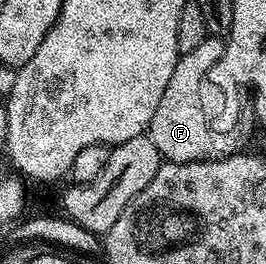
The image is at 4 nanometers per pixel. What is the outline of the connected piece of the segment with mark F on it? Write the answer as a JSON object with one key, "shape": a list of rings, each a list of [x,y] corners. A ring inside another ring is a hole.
{"shape":[[[206,36],[203,41],[199,43],[195,47],[195,49],[191,49],[190,53],[187,54],[180,54],[177,58],[177,63],[175,65],[175,70],[173,73],[171,73],[171,80],[167,83],[167,87],[163,91],[162,100],[159,101],[159,106],[157,109],[155,109],[155,115],[152,118],[152,120],[149,123],[149,129],[148,129],[148,136],[151,141],[155,141],[155,149],[159,149],[159,153],[161,154],[162,160],[171,162],[171,163],[194,163],[195,161],[203,161],[204,159],[220,159],[222,158],[223,151],[220,151],[219,148],[217,148],[217,139],[215,136],[213,136],[213,131],[208,126],[211,122],[214,123],[217,127],[227,127],[227,129],[237,129],[237,103],[235,101],[227,101],[227,105],[225,103],[215,103],[215,101],[211,101],[211,97],[209,97],[209,101],[207,101],[207,97],[201,97],[203,95],[203,85],[205,85],[205,73],[207,73],[207,69],[211,67],[211,63],[217,59],[217,57],[220,57],[219,53],[225,52],[225,46],[226,42],[220,37],[220,36]]]}

